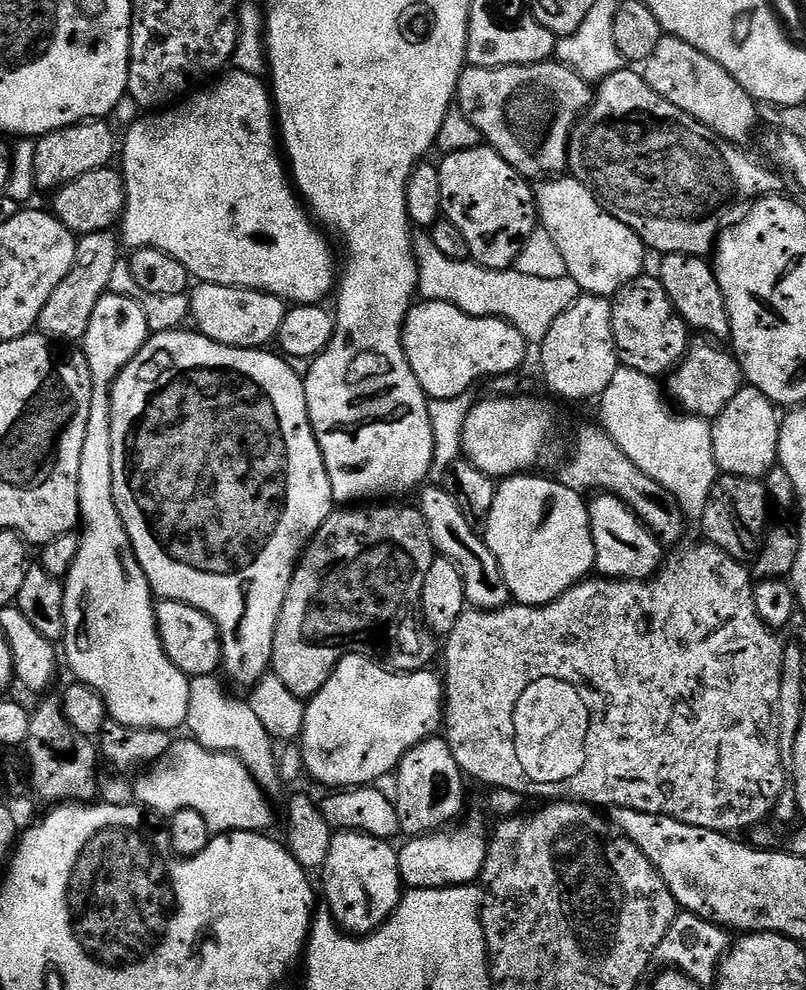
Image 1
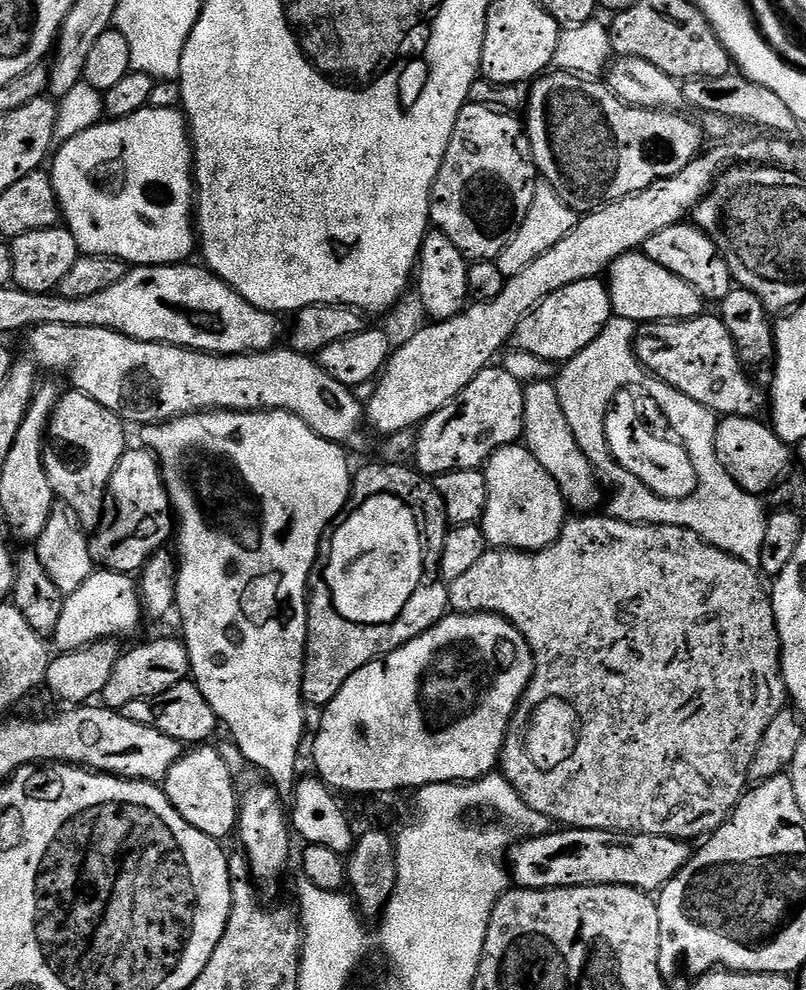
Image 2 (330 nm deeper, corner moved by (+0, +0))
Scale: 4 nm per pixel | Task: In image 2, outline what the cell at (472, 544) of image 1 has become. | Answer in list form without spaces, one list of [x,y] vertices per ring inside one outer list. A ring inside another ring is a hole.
[[[43,324],[42,326],[31,329],[27,333],[27,336],[29,352],[27,352],[27,355],[41,369],[49,368],[52,372],[68,372],[68,380],[72,383],[69,385],[75,391],[94,398],[94,402],[106,406],[106,410],[110,410],[129,425],[140,424],[139,426],[147,426],[149,424],[163,424],[165,420],[175,420],[178,416],[187,416],[189,412],[207,412],[209,410],[219,410],[222,412],[262,412],[271,410],[273,412],[289,412],[290,414],[294,414],[298,418],[302,418],[302,422],[306,422],[306,426],[310,426],[310,430],[314,430],[314,434],[326,438],[331,444],[349,446],[348,444],[359,442],[360,427],[363,429],[366,424],[366,408],[361,399],[356,396],[355,391],[348,388],[342,382],[330,378],[330,374],[326,374],[323,366],[313,359],[313,357],[304,356],[301,352],[293,352],[291,347],[288,346],[284,346],[284,348],[283,346],[277,346],[266,352],[247,352],[241,356],[215,356],[213,352],[195,352],[192,348],[175,348],[173,344],[142,342],[141,340],[135,340],[134,338],[123,336],[114,330],[106,330],[105,328],[71,328],[70,326],[62,326],[61,324]]]

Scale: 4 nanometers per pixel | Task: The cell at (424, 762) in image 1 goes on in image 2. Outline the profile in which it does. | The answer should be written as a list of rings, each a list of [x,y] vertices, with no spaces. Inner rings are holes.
[[[565,827],[556,831],[560,832],[549,830],[542,836],[530,836],[521,839],[521,844],[511,845],[506,864],[515,887],[542,890],[617,884],[652,894],[665,888],[684,869],[694,851],[689,841],[675,840],[669,836],[603,832],[597,828]]]

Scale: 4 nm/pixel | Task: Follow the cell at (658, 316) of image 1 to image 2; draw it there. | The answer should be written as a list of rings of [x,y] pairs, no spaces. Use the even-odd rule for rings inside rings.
[[[701,314],[692,320],[661,320],[654,324],[640,324],[636,338],[636,356],[651,375],[674,390],[694,398],[694,402],[710,409],[717,417],[751,416],[755,417],[760,408],[758,389],[748,380],[744,368],[740,365],[738,350],[730,330],[720,321],[719,315]]]

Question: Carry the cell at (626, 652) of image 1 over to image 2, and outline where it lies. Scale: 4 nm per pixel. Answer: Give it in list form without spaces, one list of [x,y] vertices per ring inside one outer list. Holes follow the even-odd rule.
[[[576,514],[565,519],[564,528],[560,531],[558,539],[550,546],[546,546],[537,552],[515,552],[512,548],[485,550],[482,558],[478,558],[478,562],[474,562],[474,566],[470,570],[466,570],[466,574],[461,574],[459,578],[451,580],[448,584],[448,607],[453,613],[494,612],[505,616],[522,634],[522,638],[526,638],[526,642],[532,651],[532,677],[522,694],[516,713],[512,716],[508,733],[504,739],[504,748],[500,752],[498,765],[499,771],[526,802],[526,806],[530,806],[538,814],[545,816],[549,822],[556,823],[557,820],[560,823],[557,825],[560,826],[597,828],[603,832],[627,832],[641,836],[669,836],[675,840],[689,842],[695,841],[695,836],[704,838],[715,832],[716,829],[721,828],[729,816],[732,815],[732,811],[736,809],[740,797],[744,795],[749,787],[748,771],[750,770],[750,762],[754,762],[754,754],[758,750],[758,742],[762,742],[762,734],[766,734],[766,726],[770,726],[774,714],[778,714],[786,707],[786,689],[784,687],[782,666],[780,665],[780,635],[778,634],[778,626],[772,609],[772,597],[766,584],[764,588],[763,582],[765,583],[758,575],[757,569],[730,554],[726,554],[722,550],[718,550],[713,544],[707,544],[701,536],[694,534],[694,530],[682,526],[666,526],[665,524],[631,524],[630,522],[614,520],[607,514]]]

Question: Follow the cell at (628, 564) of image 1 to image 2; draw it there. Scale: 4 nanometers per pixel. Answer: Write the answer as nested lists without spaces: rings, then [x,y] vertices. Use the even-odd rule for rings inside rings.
[[[536,380],[533,384],[524,385],[522,444],[530,454],[534,454],[534,458],[538,458],[538,466],[542,466],[542,470],[546,470],[550,478],[554,478],[560,493],[564,495],[565,505],[573,513],[592,514],[599,509],[596,507],[600,504],[601,481],[596,469],[586,458],[582,446],[578,446],[578,438],[574,438],[570,422],[566,422],[566,410],[562,410],[562,402],[552,380]]]

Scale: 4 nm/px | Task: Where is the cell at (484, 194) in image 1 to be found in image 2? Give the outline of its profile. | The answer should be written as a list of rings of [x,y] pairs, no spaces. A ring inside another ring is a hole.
[[[465,104],[458,114],[458,122],[454,122],[450,146],[446,146],[442,166],[432,184],[431,223],[435,231],[446,234],[446,238],[450,238],[450,242],[454,242],[469,261],[499,258],[510,238],[514,238],[518,226],[522,226],[526,213],[530,211],[530,202],[534,202],[538,173],[525,125],[518,121],[516,116],[495,112],[493,108]]]

